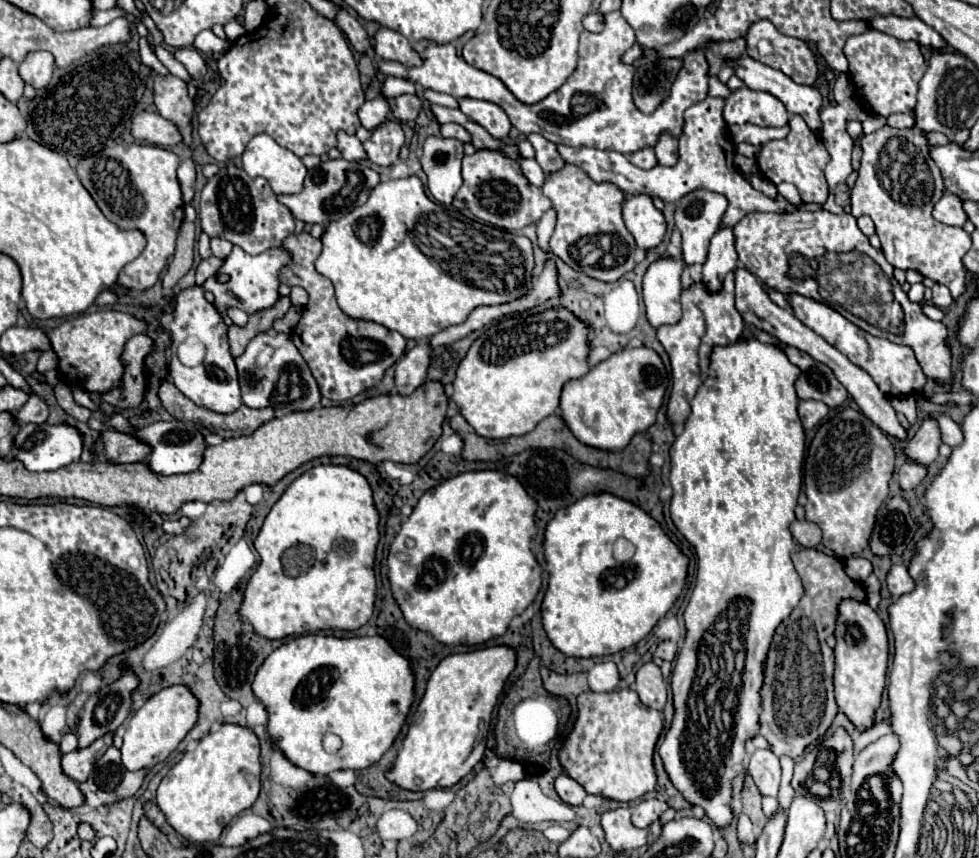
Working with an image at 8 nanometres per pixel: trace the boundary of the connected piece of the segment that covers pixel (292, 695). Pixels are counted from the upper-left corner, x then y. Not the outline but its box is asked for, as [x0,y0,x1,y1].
[252,635,414,775]

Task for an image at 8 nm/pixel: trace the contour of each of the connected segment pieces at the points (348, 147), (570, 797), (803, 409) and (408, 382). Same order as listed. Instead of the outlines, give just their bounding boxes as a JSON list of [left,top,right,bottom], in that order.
[[336,131,366,161],[554,773,586,807],[798,401,828,429],[396,343,430,395]]

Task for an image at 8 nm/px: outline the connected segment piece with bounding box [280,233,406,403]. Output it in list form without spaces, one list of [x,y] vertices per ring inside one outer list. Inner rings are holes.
[[[308,233],[286,237],[282,247],[290,251],[290,263],[280,269],[280,281],[286,285],[300,285],[308,293],[308,303],[302,311],[300,323],[292,331],[292,341],[316,377],[322,397],[340,403],[378,385],[384,371],[404,355],[406,339],[398,331],[390,331],[374,321],[352,319],[338,307],[332,281],[314,269],[320,245],[322,241]]]

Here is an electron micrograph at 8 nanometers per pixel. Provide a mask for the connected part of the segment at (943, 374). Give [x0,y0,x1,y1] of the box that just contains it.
[851,281,950,381]

